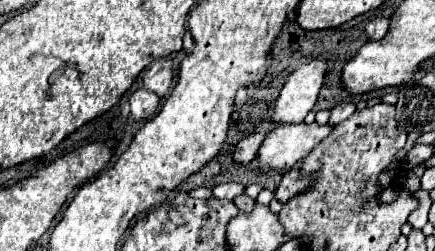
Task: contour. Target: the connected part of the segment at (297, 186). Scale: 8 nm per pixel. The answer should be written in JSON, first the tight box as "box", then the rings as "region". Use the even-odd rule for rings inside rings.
{"box":[276,166,310,204],"region":[[[294,166],[292,170],[288,170],[280,182],[280,186],[276,188],[276,200],[280,200],[282,204],[286,204],[292,196],[298,196],[304,188],[308,188],[310,180],[302,180],[300,178],[300,168]]]}

